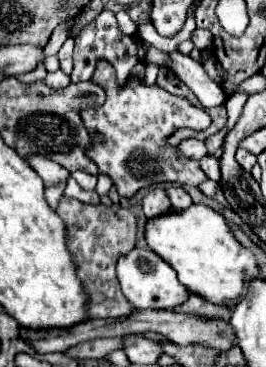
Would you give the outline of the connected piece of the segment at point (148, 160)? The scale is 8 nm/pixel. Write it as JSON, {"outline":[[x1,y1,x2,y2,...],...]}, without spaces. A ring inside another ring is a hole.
{"outline":[[98,59,92,81,106,91,106,101,96,109,82,109,82,121,92,137,86,155,98,165,102,175,108,175,120,197,134,197,140,189,156,183,186,183,200,185,206,181,198,161,184,157,176,147,168,145,168,137,182,127,204,131,212,119,204,109,194,107,188,99,174,97,158,85,146,85,142,79,128,79,124,85,116,81,114,67,106,59],[100,133,102,141,94,135]]}

